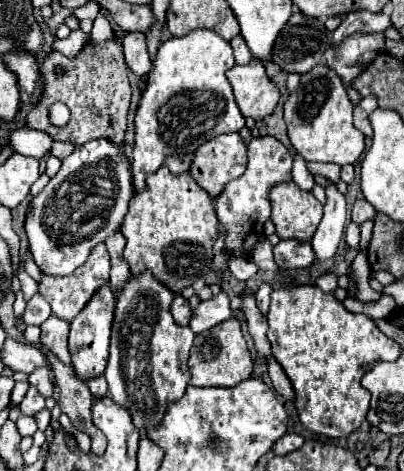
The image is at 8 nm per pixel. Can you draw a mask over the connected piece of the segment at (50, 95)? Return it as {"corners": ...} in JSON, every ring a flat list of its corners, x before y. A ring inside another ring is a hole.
{"corners":[[115,37,105,43,93,43,87,41,77,57,67,59,59,51,53,51,45,57,45,61,39,67,43,77,43,91,39,101,31,107,27,113,27,125,31,125,37,131,45,131,53,137,53,141,69,141,71,145,83,145,85,141,93,139,109,139,115,145,123,143,125,129,127,129,127,111,131,103,131,87,127,79,127,67,123,63,123,49,121,41],[55,65,61,65,65,69,63,75,55,75],[61,101,71,109,71,119,65,127,53,127,47,119,49,107]]}

